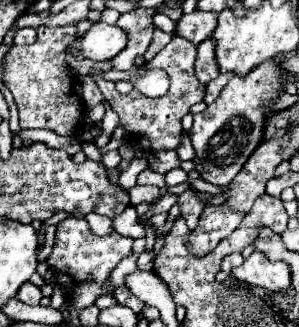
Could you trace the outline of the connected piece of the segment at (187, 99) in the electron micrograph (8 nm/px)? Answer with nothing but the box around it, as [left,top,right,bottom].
[93,36,205,150]

